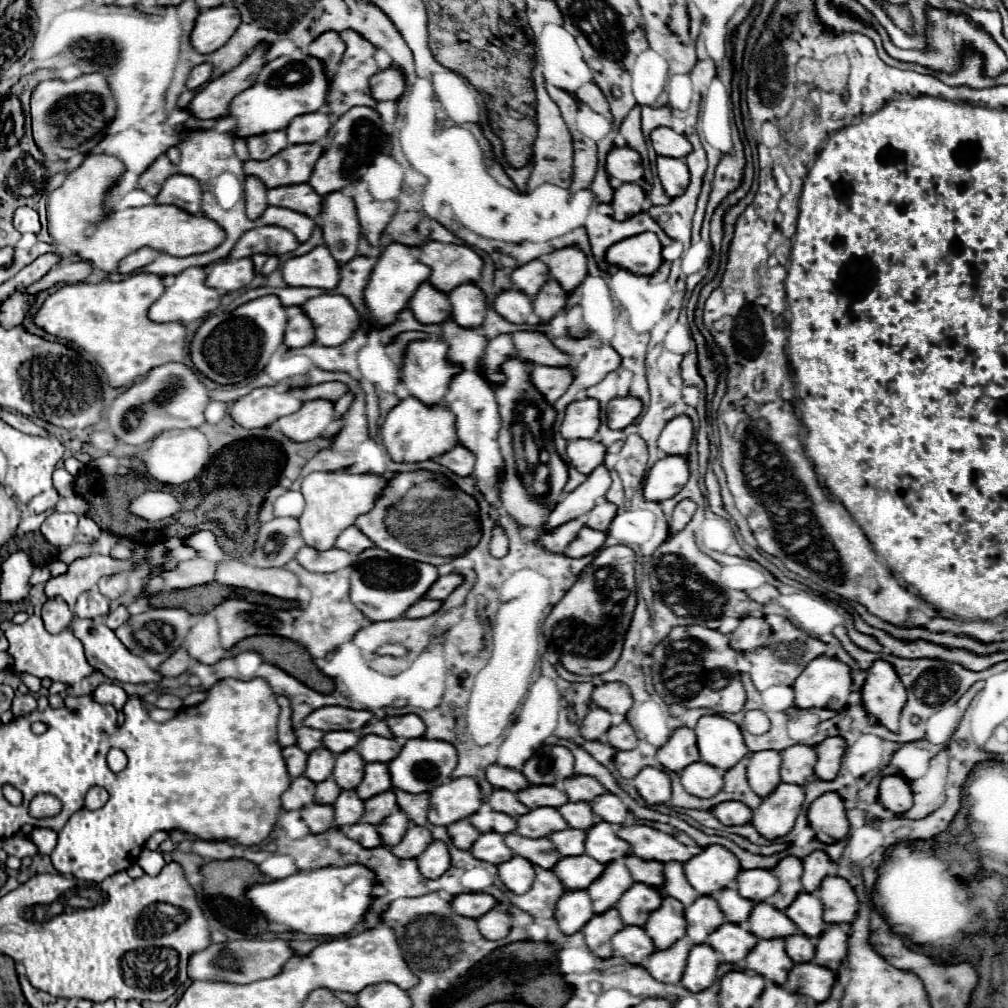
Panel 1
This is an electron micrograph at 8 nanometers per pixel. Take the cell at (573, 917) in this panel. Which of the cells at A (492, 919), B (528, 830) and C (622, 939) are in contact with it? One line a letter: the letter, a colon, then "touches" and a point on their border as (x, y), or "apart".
A: apart
B: apart
C: apart

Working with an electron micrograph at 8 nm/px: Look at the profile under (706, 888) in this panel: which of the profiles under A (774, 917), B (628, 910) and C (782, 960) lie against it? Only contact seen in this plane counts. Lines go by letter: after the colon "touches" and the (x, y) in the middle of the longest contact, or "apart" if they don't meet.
A: apart
B: apart
C: apart

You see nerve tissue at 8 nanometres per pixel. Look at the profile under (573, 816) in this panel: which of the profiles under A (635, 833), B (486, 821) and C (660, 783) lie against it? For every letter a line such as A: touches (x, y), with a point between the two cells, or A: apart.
A: apart
B: apart
C: apart

